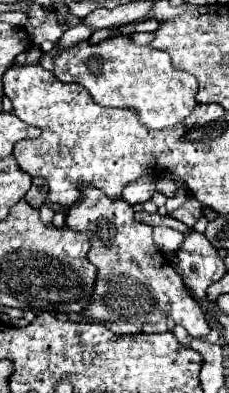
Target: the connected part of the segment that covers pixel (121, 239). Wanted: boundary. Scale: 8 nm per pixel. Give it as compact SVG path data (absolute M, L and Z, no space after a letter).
M85 187L83 191L85 197L67 211L67 227L89 237L89 261L97 267L97 279L93 285L93 297L79 317L99 321L103 325L147 325L159 323L159 319L165 315L165 307L169 307L167 319L183 325L193 337L207 335L209 325L203 311L187 293L183 279L173 269L173 263L153 243L151 227L135 221L133 207L123 199L113 201L99 189L91 187Z

